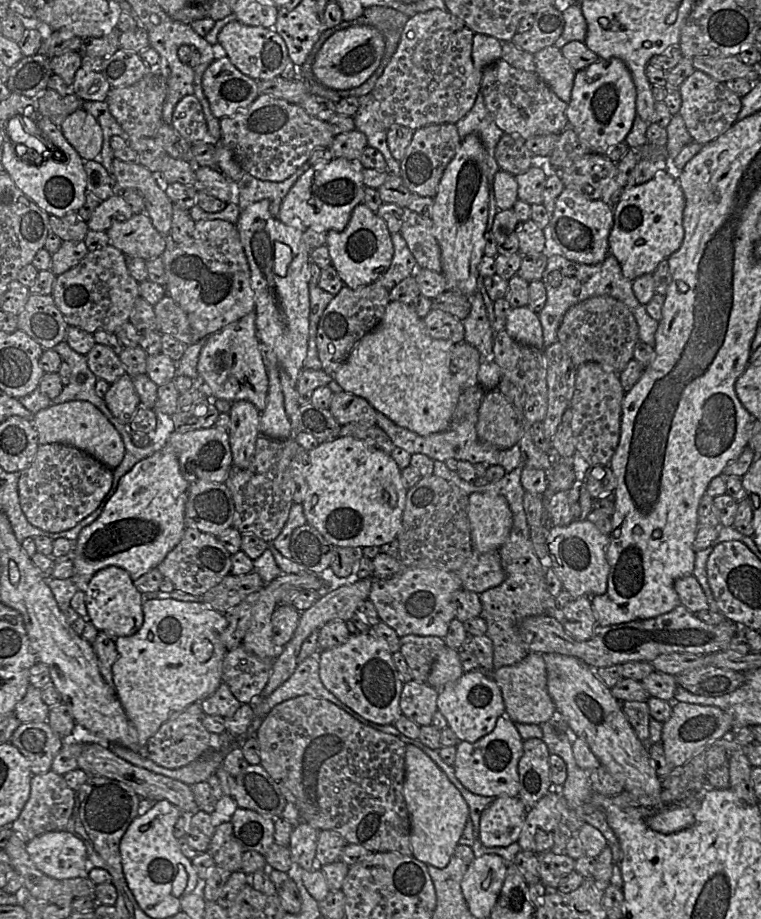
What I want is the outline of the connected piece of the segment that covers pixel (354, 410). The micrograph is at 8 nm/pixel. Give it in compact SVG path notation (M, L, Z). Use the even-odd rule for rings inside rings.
M344 390L333 393L329 409L341 426L349 423L376 425L377 410L366 399Z

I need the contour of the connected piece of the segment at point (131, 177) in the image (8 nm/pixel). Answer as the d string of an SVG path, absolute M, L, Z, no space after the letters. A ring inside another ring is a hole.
M116 159L113 174L124 189L139 190L142 193L149 219L170 241L174 201L163 180L163 168L151 169L136 159Z

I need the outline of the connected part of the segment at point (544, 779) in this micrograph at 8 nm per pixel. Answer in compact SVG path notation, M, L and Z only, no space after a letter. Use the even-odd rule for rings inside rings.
M539 738L523 741L523 754L518 764L519 794L527 810L530 810L549 791L550 752L547 744Z

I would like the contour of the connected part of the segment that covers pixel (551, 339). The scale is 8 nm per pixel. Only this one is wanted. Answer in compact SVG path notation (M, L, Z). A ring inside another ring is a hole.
M609 252L606 258L594 265L587 265L571 261L562 254L549 254L547 266L541 281L543 282L547 299L543 309L539 312L539 320L543 331L543 345L545 348L558 341L557 331L565 313L574 305L596 296L611 296L624 303L635 317L639 328L639 340L654 347L655 332L658 322L646 311L634 292L633 281L623 275L621 266L615 256Z

